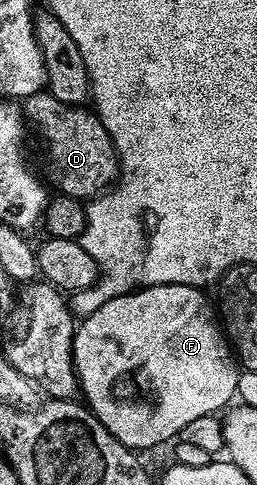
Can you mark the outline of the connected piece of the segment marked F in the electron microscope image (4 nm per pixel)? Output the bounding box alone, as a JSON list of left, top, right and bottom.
[74,285,239,451]

